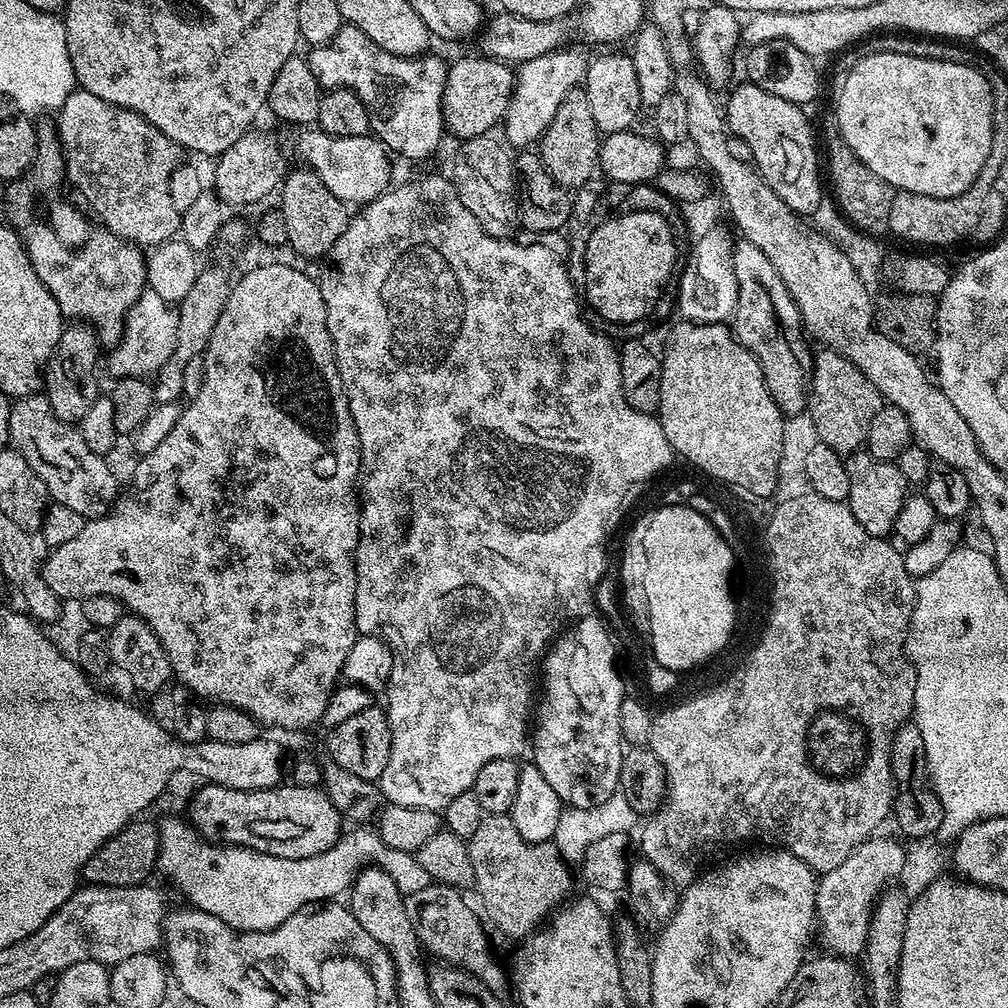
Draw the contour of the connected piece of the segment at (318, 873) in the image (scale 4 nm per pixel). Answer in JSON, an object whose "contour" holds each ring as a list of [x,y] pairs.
{"contour":[[[168,816],[159,821],[160,858],[159,871],[164,871],[182,891],[188,895],[187,903],[198,907],[204,912],[214,914],[214,918],[222,918],[239,932],[265,932],[278,926],[290,918],[298,910],[315,905],[317,902],[328,902],[339,892],[347,893],[357,872],[365,866],[375,866],[386,870],[390,878],[405,894],[414,890],[422,890],[433,883],[430,874],[422,870],[422,862],[418,862],[415,854],[406,850],[387,848],[382,842],[379,831],[368,826],[353,827],[353,832],[345,831],[334,846],[330,846],[322,854],[314,854],[310,858],[278,858],[269,852],[256,852],[253,848],[242,848],[239,844],[213,842],[200,835],[187,819],[179,820],[176,816]]]}

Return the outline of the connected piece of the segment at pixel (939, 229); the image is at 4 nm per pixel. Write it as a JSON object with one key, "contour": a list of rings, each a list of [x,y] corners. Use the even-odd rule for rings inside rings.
{"contour":[[[984,184],[970,186],[972,192],[966,190],[954,198],[934,198],[917,192],[897,191],[892,197],[888,232],[896,235],[900,240],[909,240],[912,244],[957,244],[964,242],[964,232],[976,224],[976,216],[980,216],[980,200],[984,200]]]}

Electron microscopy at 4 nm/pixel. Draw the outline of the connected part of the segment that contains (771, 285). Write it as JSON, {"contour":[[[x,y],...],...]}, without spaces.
{"contour":[[[740,238],[733,247],[734,278],[738,282],[738,302],[734,317],[736,341],[752,354],[760,364],[768,393],[785,417],[803,413],[810,391],[810,352],[800,337],[802,321],[800,311],[786,290],[786,282],[778,278],[778,270],[770,258],[754,246],[754,242]]]}

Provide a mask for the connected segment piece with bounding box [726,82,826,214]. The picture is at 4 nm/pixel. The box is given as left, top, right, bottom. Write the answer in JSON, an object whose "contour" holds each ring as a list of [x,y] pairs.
{"contour":[[[743,82],[736,88],[736,93],[726,100],[726,119],[728,127],[737,137],[745,140],[751,152],[751,163],[765,182],[790,206],[797,214],[812,212],[820,204],[826,188],[820,185],[820,172],[822,176],[822,160],[816,157],[816,144],[812,141],[812,128],[804,117],[805,109],[799,104],[791,104],[766,90],[762,90],[757,84]]]}

